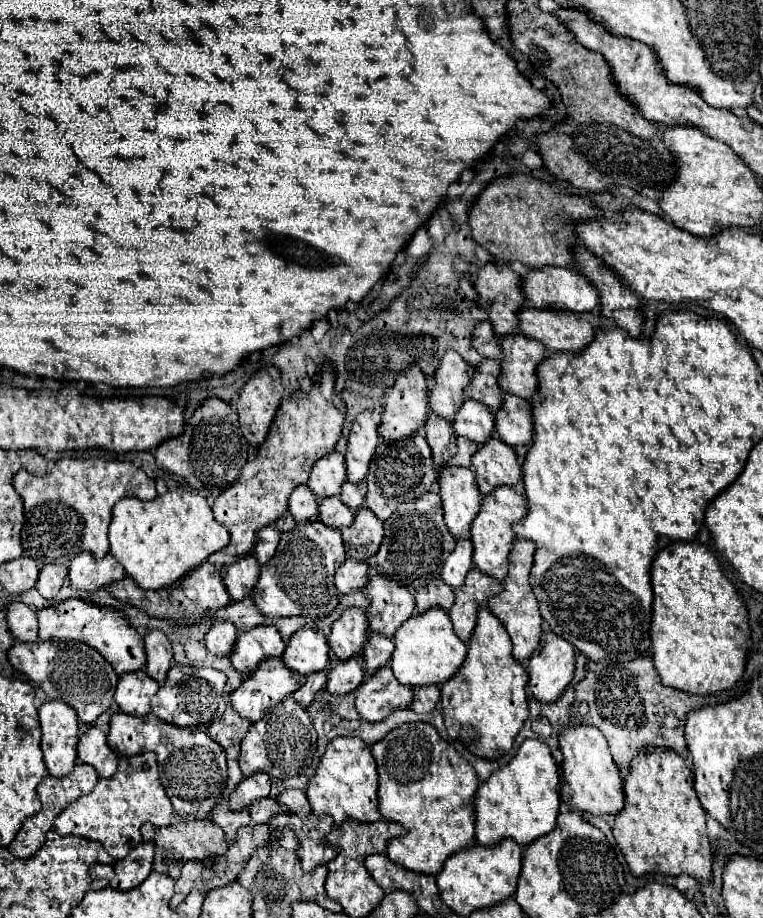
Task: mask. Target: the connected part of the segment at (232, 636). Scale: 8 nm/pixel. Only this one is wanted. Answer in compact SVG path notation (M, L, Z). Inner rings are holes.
M227 620L211 624L211 628L205 632L207 650L217 656L227 656L235 646L235 640L237 640L237 628Z

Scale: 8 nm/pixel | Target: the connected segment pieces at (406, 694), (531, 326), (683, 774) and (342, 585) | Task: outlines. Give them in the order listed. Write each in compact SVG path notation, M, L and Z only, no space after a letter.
M381 668L355 690L355 708L363 720L379 722L395 708L407 708L413 700L413 688L399 684L391 668Z
M525 306L517 312L519 320L519 332L525 334L527 338L539 340L547 350L551 352L565 352L565 350L581 350L585 348L591 340L595 330L599 328L599 318L593 316L591 312L571 312L571 310L555 310L555 308L531 308Z
M641 748L631 762L631 770L625 776L623 784L625 806L615 814L613 820L613 836L635 876L661 872L661 874L689 874L697 880L711 880L711 864L713 850L709 844L707 828L705 828L705 810L699 804L699 798L693 790L693 772L683 756L671 752L669 748Z
M347 558L335 572L335 588L339 594L361 590L367 580L367 564Z

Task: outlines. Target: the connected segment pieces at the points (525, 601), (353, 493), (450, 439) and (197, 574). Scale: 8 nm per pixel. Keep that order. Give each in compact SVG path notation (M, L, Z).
M515 538L513 540L513 548L509 552L509 574L507 574L507 578L503 582L503 592L499 592L499 594L491 596L491 600L487 600L487 608L507 628L507 632L509 632L509 636L513 640L513 656L519 662L529 660L531 654L539 648L541 624L543 624L535 594L533 594L531 584L529 584L529 570L533 566L533 554L535 554L535 544L531 544L531 540Z
M343 482L343 492L341 492L341 502L345 506L349 506L351 510L359 510L361 504L365 504L365 484L351 484L351 482Z
M431 412L427 424L423 426L423 432L425 432L425 438L427 438L431 450L433 450L435 464L443 466L445 460L449 460L451 454L457 452L457 448L455 448L455 432L451 428L451 422L449 420L439 420L439 416L435 416Z
M203 562L199 568L191 570L187 576L183 576L181 580L177 580L173 586L161 588L157 592L155 590L143 590L143 588L139 588L129 576L125 576L123 580L117 580L115 584L111 584L109 592L119 602L133 604L133 606L145 610L149 616L175 618L179 624L195 624L205 614L205 610L217 610L217 608L221 608L221 606L225 606L229 602L225 584L221 580L221 574L209 562Z

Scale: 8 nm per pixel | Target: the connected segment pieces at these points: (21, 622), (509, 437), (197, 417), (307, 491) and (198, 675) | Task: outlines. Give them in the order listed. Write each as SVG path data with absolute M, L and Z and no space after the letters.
M23 602L7 604L7 626L11 634L19 642L35 642L37 640L37 614L27 608Z
M503 394L503 404L495 410L495 434L509 446L531 444L531 402L513 394Z
M213 396L193 412L183 434L159 444L155 450L155 460L159 468L185 478L185 482L201 494L219 496L223 488L237 480L239 470L247 462L247 448L249 442L243 438L237 412L233 412L231 404Z
M301 484L291 492L289 496L289 512L293 514L295 522L307 522L307 520L317 520L319 510L317 510L317 500L315 494L307 484Z
M173 664L173 668L167 672L163 686L151 700L151 712L169 724L205 724L205 726L209 726L213 720L221 720L223 704L219 704L219 700L221 700L225 682L227 682L227 676L219 670Z

